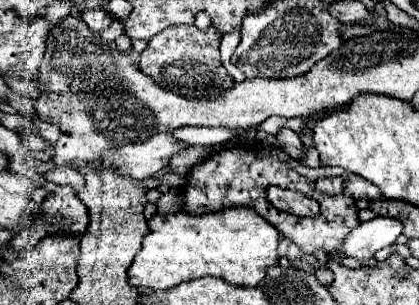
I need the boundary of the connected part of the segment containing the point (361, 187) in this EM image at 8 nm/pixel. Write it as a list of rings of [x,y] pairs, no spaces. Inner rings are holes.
[[[345,175],[343,177],[343,187],[347,193],[351,193],[353,199],[367,199],[367,201],[373,201],[373,199],[381,199],[381,193],[377,187],[373,187],[373,183],[357,177],[357,175]]]

